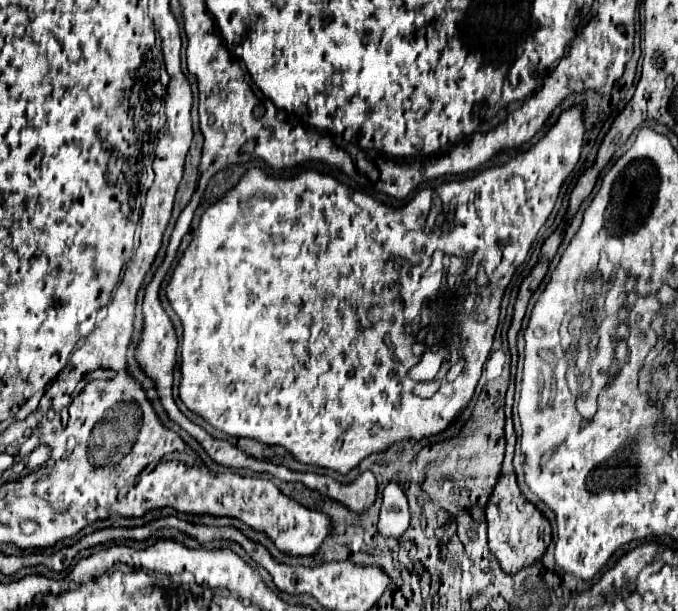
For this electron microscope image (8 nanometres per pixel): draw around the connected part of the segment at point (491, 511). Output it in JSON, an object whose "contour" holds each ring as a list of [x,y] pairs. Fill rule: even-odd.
{"contour":[[[506,444],[506,458],[502,462],[502,474],[498,478],[498,484],[486,504],[486,518],[488,518],[488,544],[490,550],[496,554],[502,570],[506,574],[514,574],[520,568],[532,564],[538,560],[548,544],[550,544],[550,522],[548,518],[520,492],[516,474],[512,468],[512,452]]]}

